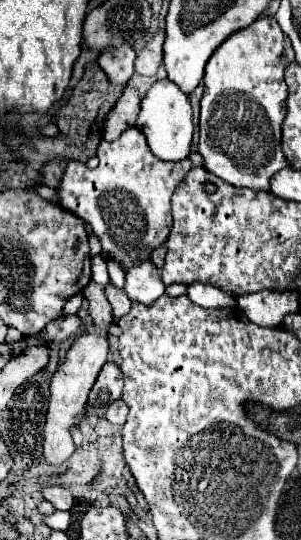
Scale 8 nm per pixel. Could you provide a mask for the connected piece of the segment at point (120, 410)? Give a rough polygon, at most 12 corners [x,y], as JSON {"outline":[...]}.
{"outline":[[119,399],[109,405],[105,417],[113,425],[123,425],[127,405]]}

